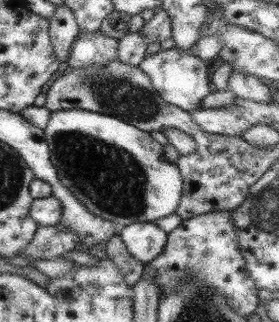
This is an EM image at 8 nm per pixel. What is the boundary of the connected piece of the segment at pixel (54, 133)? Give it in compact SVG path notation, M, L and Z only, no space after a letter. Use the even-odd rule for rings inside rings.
M59 110L50 113L47 125L44 132L44 140L49 149L49 158L53 168L57 171L57 180L63 188L67 188L71 192L71 196L77 199L87 212L94 214L95 216L111 222L115 226L115 234L119 235L123 227L127 227L129 223L154 223L157 219L172 215L175 212L176 205L181 197L181 177L179 169L175 167L174 163L169 163L163 156L162 146L157 141L153 141L148 132L141 131L119 118L111 117L108 115L101 115L91 111L83 110ZM143 141L153 142L153 148L145 147Z

